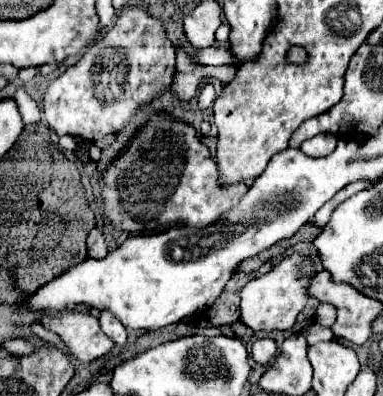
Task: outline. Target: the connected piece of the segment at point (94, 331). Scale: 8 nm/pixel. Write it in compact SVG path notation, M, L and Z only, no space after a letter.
M91 313L47 315L39 323L57 333L67 349L83 363L95 361L113 349L113 341L101 331L99 321Z

